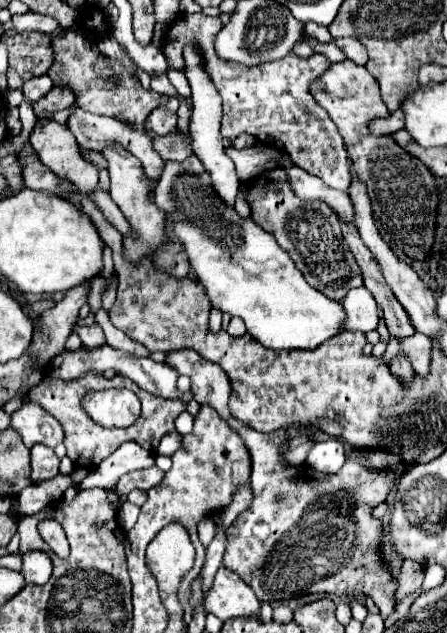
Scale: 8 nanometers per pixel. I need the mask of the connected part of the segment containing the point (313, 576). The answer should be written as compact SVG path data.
M184 349L168 353L166 365L172 365L182 375L188 375L192 381L194 399L204 405L212 405L222 419L226 419L232 429L244 439L252 455L252 493L254 499L246 511L242 511L236 521L226 529L226 553L224 567L238 573L264 603L290 601L308 593L328 593L336 597L358 597L358 595L376 595L376 605L384 615L394 613L396 609L396 587L398 583L392 577L390 565L382 557L382 521L372 519L372 509L386 501L388 493L394 489L400 473L394 469L372 469L358 465L356 461L346 461L344 467L330 475L316 471L308 465L294 467L286 463L280 453L280 447L290 441L288 429L276 429L276 433L256 433L250 425L236 421L228 409L228 375L220 365L204 359L202 355Z

